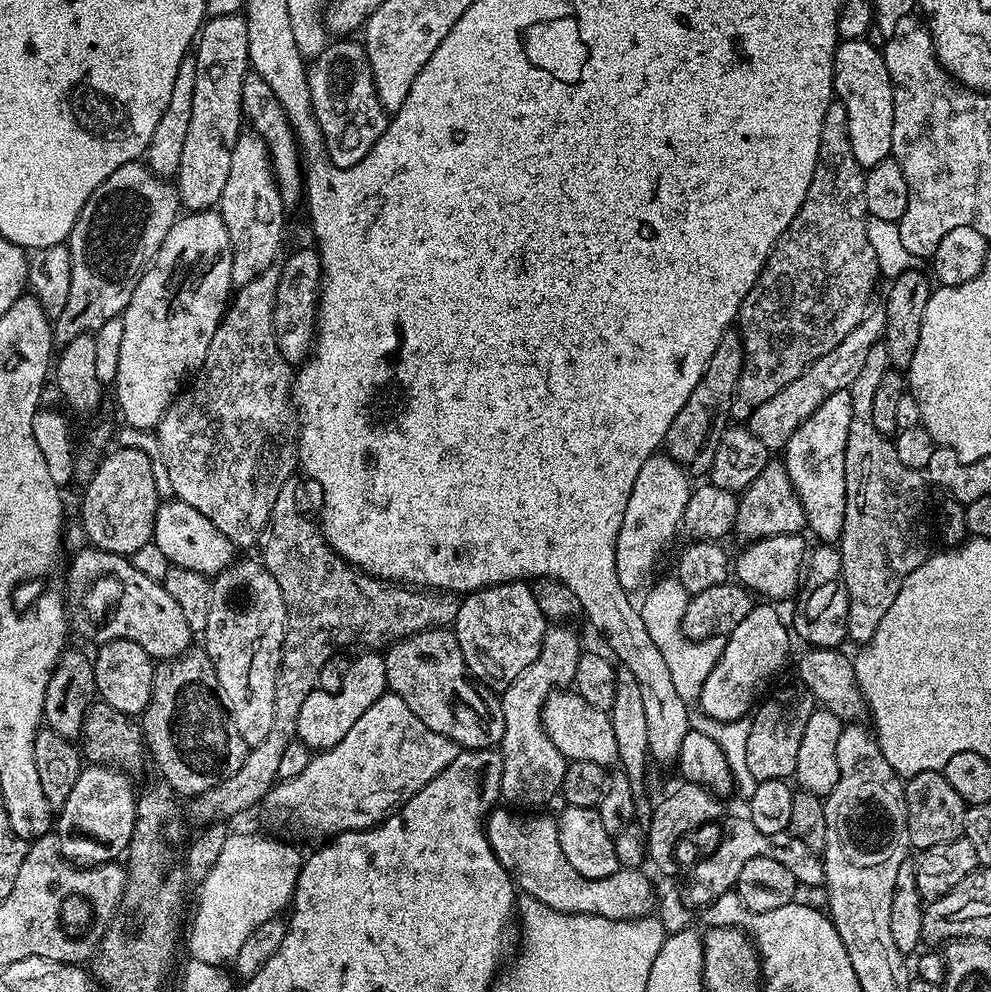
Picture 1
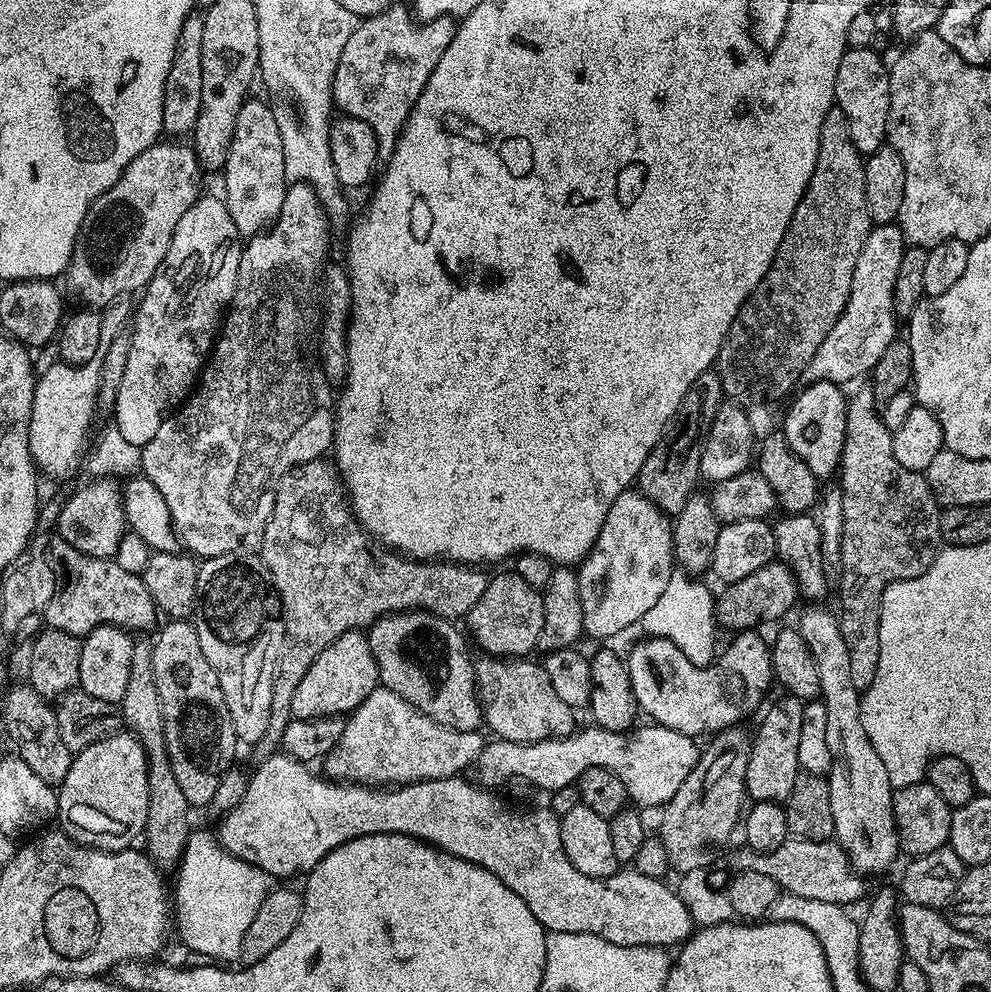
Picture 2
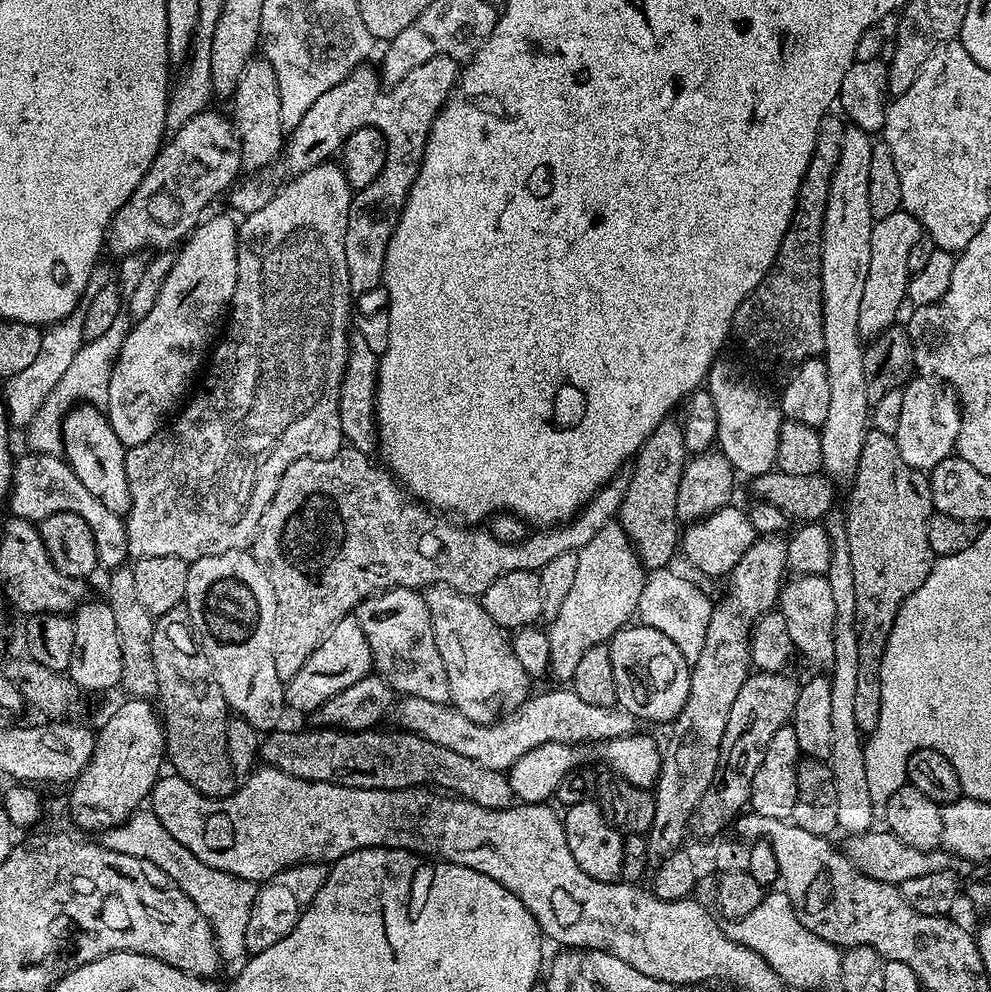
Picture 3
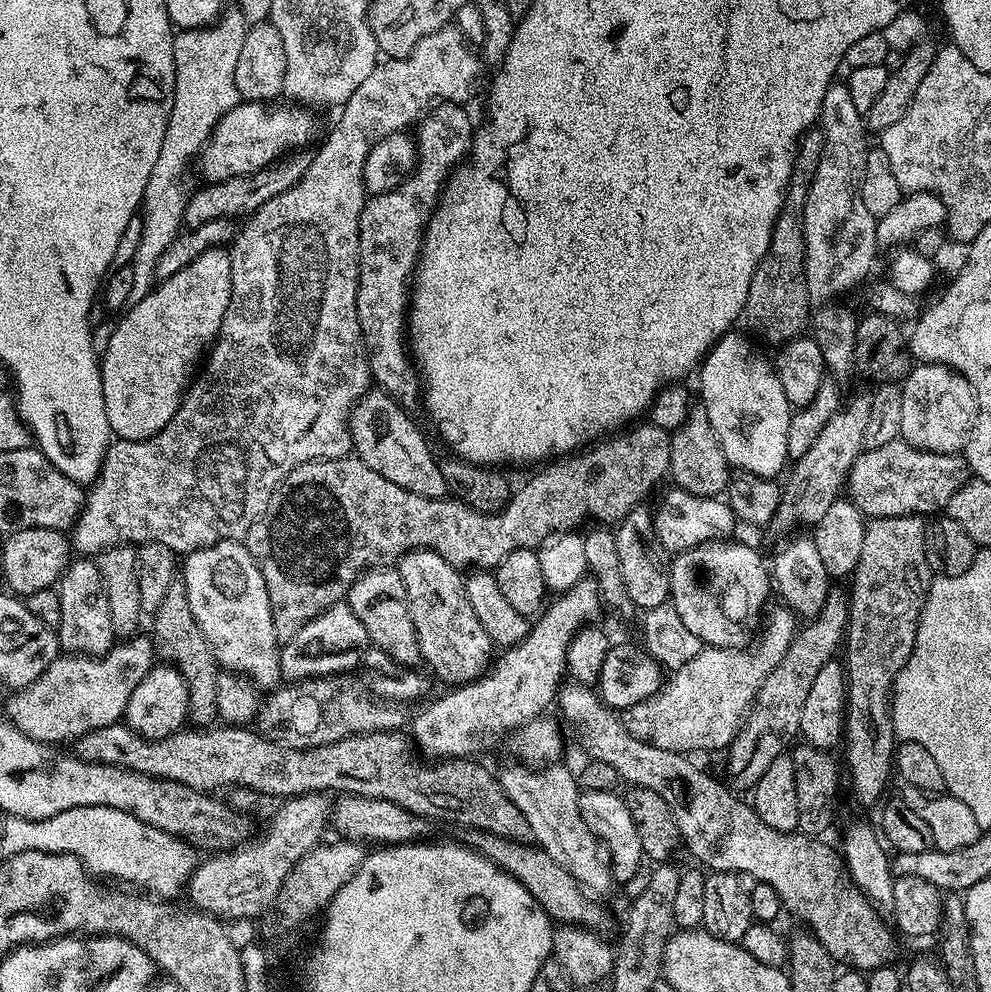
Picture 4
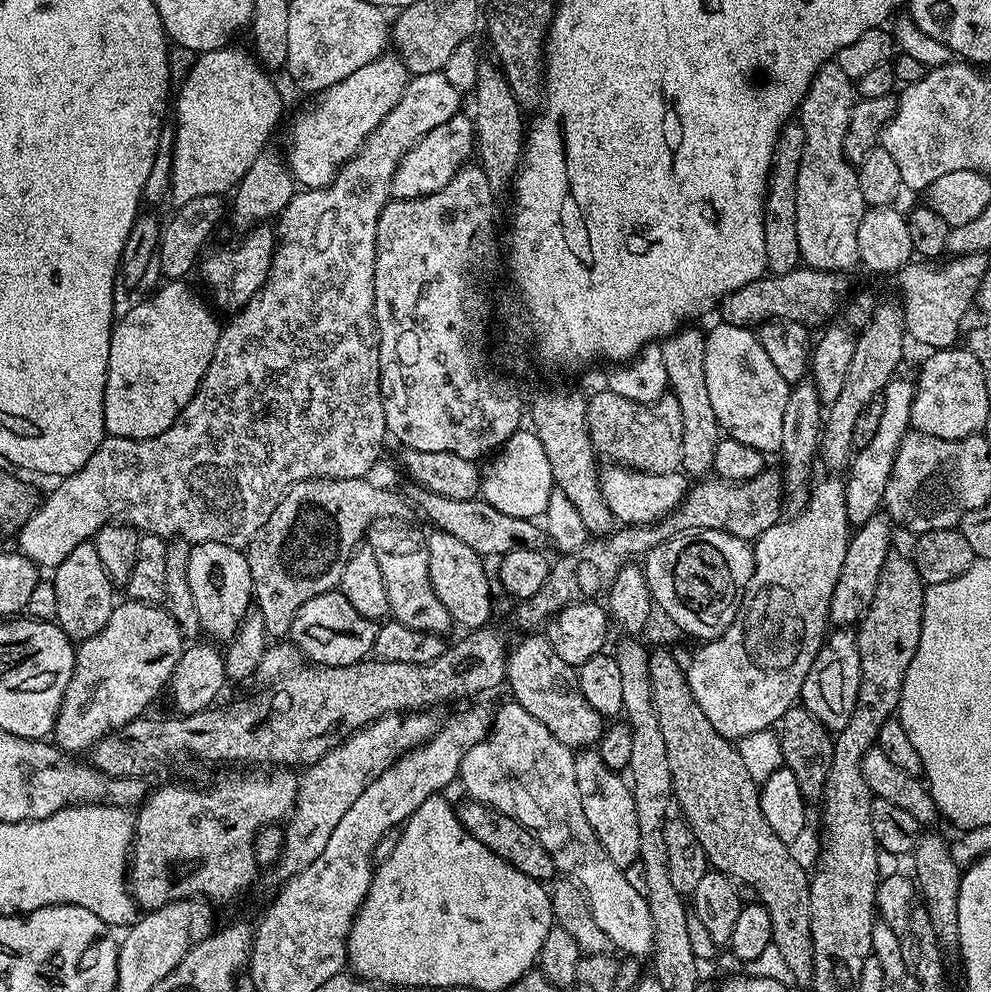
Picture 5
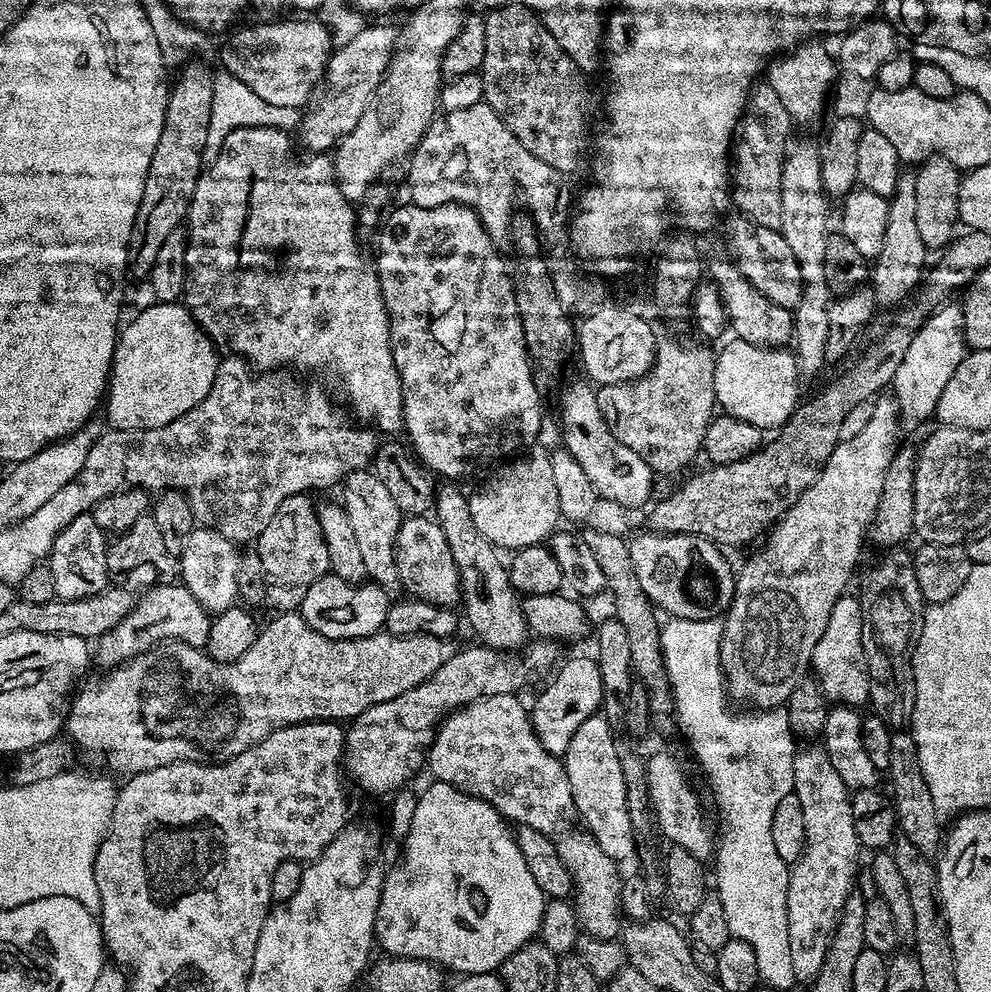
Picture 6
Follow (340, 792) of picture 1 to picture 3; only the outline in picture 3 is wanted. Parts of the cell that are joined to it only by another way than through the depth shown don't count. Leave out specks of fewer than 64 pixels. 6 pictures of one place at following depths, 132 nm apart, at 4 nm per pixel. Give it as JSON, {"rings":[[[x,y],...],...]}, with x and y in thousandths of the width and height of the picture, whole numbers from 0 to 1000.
{"rings":[[[561,692],[558,698],[545,698],[534,701],[533,706],[521,718],[515,718],[507,726],[501,726],[496,730],[483,730],[470,720],[466,720],[455,709],[443,710],[442,708],[430,708],[430,704],[421,702],[409,702],[399,711],[399,733],[409,738],[417,738],[434,748],[442,748],[442,752],[450,752],[450,756],[458,756],[458,760],[466,760],[469,764],[478,764],[485,772],[491,772],[494,776],[503,776],[512,779],[527,764],[527,760],[533,760],[540,753],[548,749],[571,749],[578,752],[586,752],[592,746],[608,748],[616,745],[628,744],[643,737],[643,723],[638,722],[633,716],[625,713],[608,714],[607,712],[595,712],[595,708],[587,708],[583,700],[573,692]]]}

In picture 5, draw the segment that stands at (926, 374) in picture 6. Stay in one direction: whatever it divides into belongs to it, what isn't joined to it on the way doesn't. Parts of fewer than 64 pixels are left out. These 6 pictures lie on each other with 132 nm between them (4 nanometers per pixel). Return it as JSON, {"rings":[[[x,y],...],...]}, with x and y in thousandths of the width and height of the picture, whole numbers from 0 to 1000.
{"rings":[[[919,382],[901,383],[892,390],[890,404],[892,411],[887,412],[886,425],[879,432],[880,441],[872,448],[872,453],[865,455],[858,465],[858,475],[852,484],[852,497],[854,498],[854,514],[856,515],[857,529],[867,530],[873,528],[880,520],[889,515],[892,507],[894,486],[898,486],[898,474],[902,470],[902,462],[910,442],[918,433],[918,409],[922,405],[924,388]]]}

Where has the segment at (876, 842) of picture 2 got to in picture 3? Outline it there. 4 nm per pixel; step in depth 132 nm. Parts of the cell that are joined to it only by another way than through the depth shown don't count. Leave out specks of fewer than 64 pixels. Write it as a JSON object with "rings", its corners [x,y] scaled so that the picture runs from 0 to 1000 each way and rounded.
{"rings":[[[800,580],[788,592],[785,616],[793,627],[800,654],[806,660],[808,657],[823,675],[839,674],[842,667],[842,603],[838,599],[835,580]]]}

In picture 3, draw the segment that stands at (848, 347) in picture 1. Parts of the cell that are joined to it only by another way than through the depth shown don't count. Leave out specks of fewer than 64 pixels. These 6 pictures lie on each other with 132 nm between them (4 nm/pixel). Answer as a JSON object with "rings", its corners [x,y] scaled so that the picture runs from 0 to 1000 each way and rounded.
{"rings":[[[911,212],[898,216],[894,220],[883,223],[880,227],[880,239],[878,240],[878,270],[874,276],[874,288],[870,292],[870,304],[866,313],[866,333],[869,340],[879,341],[887,339],[895,331],[905,326],[904,314],[913,309],[916,296],[917,273],[914,264],[917,262],[918,248],[930,235],[928,225],[923,222],[917,214]]]}

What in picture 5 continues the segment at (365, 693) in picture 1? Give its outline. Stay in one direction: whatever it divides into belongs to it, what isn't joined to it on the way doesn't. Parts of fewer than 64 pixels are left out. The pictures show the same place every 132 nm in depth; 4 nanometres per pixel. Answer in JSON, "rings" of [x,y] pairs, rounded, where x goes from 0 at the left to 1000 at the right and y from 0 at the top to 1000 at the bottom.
{"rings":[[[326,597],[309,607],[297,623],[293,642],[312,661],[319,671],[344,673],[350,669],[362,669],[379,652],[380,630],[370,624],[348,603],[346,597]]]}

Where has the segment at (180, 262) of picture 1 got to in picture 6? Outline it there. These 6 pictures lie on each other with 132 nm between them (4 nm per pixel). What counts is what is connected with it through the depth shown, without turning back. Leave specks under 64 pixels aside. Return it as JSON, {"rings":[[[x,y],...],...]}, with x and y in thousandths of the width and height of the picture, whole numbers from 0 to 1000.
{"rings":[[[153,304],[128,327],[129,324],[120,332],[113,374],[109,377],[107,411],[109,407],[109,423],[113,426],[110,428],[123,435],[162,431],[196,413],[212,397],[220,352],[182,304]]]}

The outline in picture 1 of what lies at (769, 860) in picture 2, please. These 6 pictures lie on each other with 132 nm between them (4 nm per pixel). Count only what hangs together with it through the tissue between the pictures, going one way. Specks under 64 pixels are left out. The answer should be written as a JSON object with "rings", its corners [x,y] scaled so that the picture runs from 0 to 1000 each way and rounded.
{"rings":[[[743,821],[731,839],[731,848],[699,873],[694,883],[694,892],[688,895],[691,908],[698,913],[713,913],[729,905],[729,901],[740,898],[749,873],[753,873],[757,865],[781,865],[781,869],[789,869],[789,873],[801,881],[804,892],[823,895],[831,891],[831,868],[821,857],[817,857],[817,853],[809,850],[809,845],[800,843],[798,838],[774,843],[761,834],[761,829],[754,822]]]}

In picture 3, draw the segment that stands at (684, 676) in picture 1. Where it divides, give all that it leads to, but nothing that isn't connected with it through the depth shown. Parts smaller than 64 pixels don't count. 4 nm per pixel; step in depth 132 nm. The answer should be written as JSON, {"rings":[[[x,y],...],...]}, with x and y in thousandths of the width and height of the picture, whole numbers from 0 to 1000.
{"rings":[[[677,572],[660,573],[653,578],[650,594],[644,603],[642,621],[649,632],[664,635],[680,649],[690,666],[697,667],[708,659],[708,647],[712,647],[712,631],[720,609],[717,604],[714,606],[704,590],[678,576]]]}

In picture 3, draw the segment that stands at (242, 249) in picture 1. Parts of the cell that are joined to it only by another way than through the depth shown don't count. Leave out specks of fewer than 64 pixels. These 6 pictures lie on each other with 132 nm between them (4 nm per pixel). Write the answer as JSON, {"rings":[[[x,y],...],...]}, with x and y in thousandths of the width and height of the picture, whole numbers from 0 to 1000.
{"rings":[[[256,58],[248,67],[238,92],[232,98],[235,105],[232,120],[242,140],[242,163],[247,170],[266,171],[280,164],[289,142],[289,130],[285,127],[281,103],[281,79],[276,79],[276,67],[265,58]]]}

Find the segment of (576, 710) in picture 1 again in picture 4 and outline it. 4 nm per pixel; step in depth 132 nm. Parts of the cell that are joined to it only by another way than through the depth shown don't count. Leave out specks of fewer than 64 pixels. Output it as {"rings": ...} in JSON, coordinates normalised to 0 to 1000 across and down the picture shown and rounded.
{"rings":[[[422,552],[404,561],[402,576],[410,591],[414,627],[418,627],[424,660],[427,668],[432,668],[431,676],[437,682],[440,680],[442,684],[449,685],[452,692],[463,692],[484,684],[494,673],[494,646],[488,640],[486,627],[482,627],[482,622],[478,620],[474,603],[470,603],[469,582],[465,574],[450,567],[433,552]]]}

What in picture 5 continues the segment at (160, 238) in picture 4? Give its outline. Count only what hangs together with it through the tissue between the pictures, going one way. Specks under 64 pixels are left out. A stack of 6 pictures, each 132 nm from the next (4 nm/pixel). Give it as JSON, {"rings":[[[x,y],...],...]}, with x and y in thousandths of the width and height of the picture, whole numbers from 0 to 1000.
{"rings":[[[231,46],[221,48],[218,51],[203,53],[196,61],[193,72],[190,73],[189,79],[183,84],[184,91],[180,99],[176,101],[176,117],[178,113],[178,135],[176,137],[176,151],[174,153],[174,200],[179,209],[187,207],[188,204],[195,203],[196,200],[208,199],[212,197],[225,197],[230,190],[235,191],[240,183],[245,180],[247,175],[252,171],[253,165],[258,161],[266,150],[271,146],[270,140],[279,133],[279,128],[283,125],[283,116],[287,113],[287,101],[283,98],[281,90],[274,86],[272,78],[264,72],[263,66],[258,61],[255,53],[248,54],[244,49]]]}

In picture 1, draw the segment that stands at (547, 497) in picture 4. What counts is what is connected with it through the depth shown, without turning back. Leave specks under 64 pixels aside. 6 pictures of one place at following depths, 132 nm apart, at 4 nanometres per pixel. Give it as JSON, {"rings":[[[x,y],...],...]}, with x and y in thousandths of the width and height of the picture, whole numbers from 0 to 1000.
{"rings":[[[294,487],[287,488],[276,506],[274,520],[270,524],[266,560],[264,568],[268,575],[281,587],[285,595],[285,603],[289,611],[291,626],[287,632],[287,653],[283,656],[283,677],[279,681],[276,696],[276,729],[272,732],[272,740],[268,740],[265,748],[260,752],[250,754],[246,760],[244,772],[232,780],[220,792],[208,796],[202,802],[193,803],[188,810],[188,819],[203,832],[209,833],[215,829],[233,828],[233,823],[242,823],[254,814],[261,811],[268,799],[281,787],[281,771],[289,752],[299,745],[301,732],[301,716],[305,716],[305,708],[309,708],[309,700],[313,700],[320,693],[323,676],[331,669],[331,664],[342,653],[351,653],[354,649],[367,649],[371,655],[387,655],[393,651],[409,645],[412,641],[422,639],[431,633],[451,633],[459,630],[464,614],[465,602],[459,597],[445,597],[443,595],[421,595],[416,591],[409,591],[403,587],[384,585],[382,581],[367,577],[364,573],[346,565],[330,544],[322,527],[319,528],[303,513],[303,504],[295,493]]]}

